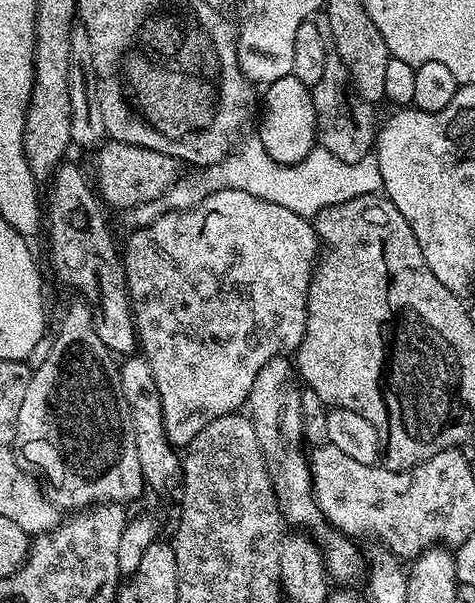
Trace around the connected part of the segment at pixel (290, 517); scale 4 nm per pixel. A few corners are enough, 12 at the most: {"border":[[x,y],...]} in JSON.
{"border":[[266,361],[246,404],[285,524],[325,526],[301,384]]}

